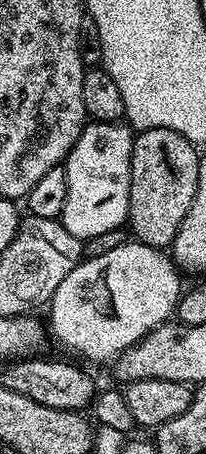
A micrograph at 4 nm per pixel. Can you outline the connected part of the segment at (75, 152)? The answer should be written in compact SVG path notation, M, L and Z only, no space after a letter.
M90 121L79 140L75 140L63 163L67 176L67 204L63 204L59 219L71 236L82 240L94 238L126 225L134 137L134 131L124 121Z

